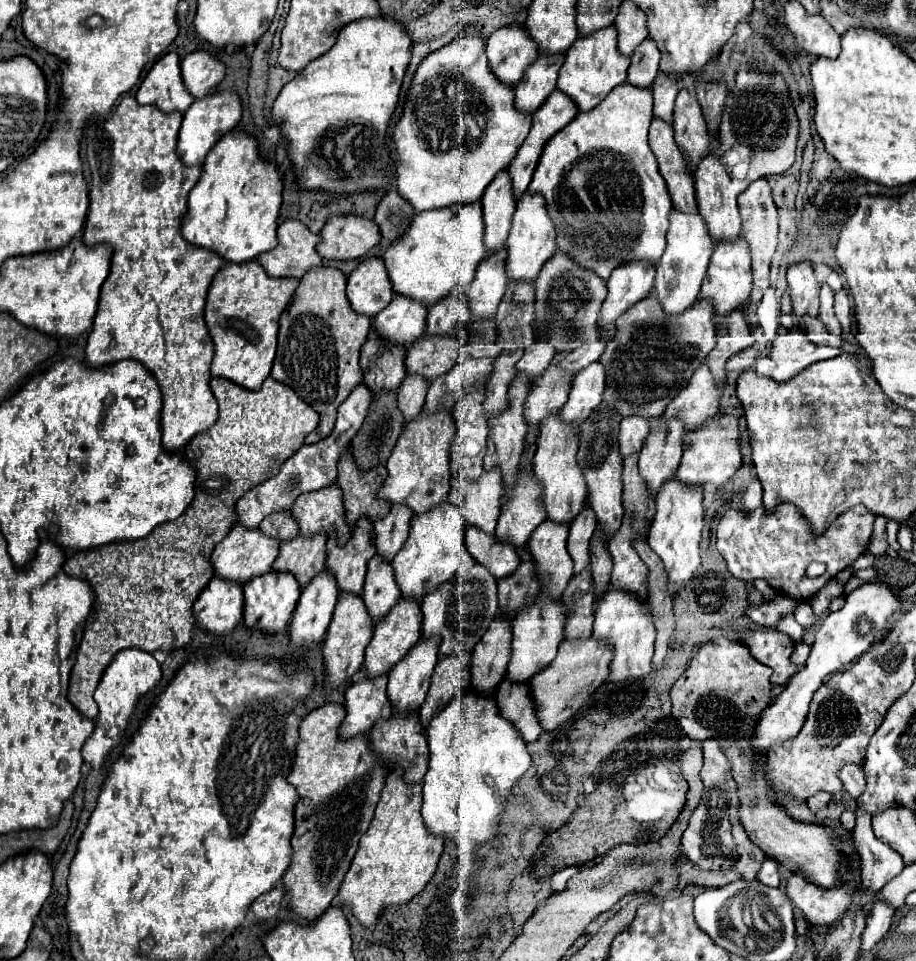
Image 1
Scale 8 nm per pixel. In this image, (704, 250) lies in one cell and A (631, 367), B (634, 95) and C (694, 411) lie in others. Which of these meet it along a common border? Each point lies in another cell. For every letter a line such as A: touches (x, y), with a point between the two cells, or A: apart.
A: touches (669, 314)
B: touches (666, 237)
C: apart

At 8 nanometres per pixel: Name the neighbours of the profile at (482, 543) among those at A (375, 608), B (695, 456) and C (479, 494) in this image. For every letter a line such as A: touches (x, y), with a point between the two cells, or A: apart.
A: apart
B: apart
C: touches (481, 530)

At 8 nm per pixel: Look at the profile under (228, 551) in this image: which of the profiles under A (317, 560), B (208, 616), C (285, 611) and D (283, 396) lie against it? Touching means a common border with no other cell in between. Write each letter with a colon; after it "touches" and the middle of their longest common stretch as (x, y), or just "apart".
A: touches (276, 556)
B: touches (228, 580)
C: touches (256, 576)
D: touches (216, 546)

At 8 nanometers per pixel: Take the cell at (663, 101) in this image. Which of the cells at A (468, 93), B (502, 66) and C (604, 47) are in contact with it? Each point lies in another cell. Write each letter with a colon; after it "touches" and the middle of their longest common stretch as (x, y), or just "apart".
A: apart
B: apart
C: apart

